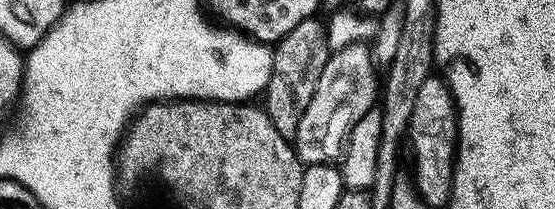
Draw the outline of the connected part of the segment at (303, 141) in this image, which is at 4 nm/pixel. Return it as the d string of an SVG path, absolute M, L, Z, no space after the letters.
M353 43L331 51L328 66L324 66L324 74L320 74L316 94L312 94L312 102L308 102L308 110L304 110L304 118L300 118L300 126L292 141L294 151L298 153L298 159L302 161L303 165L334 164L343 155L352 126L356 126L356 122L360 122L364 114L372 111L379 99L380 72L377 70L379 71L376 67L374 53L365 43Z

